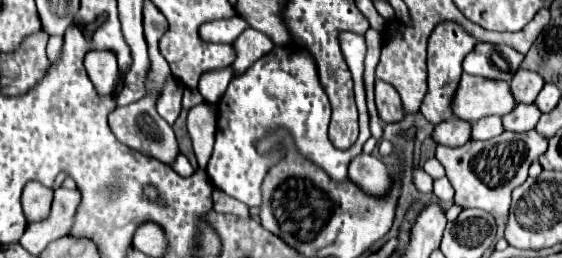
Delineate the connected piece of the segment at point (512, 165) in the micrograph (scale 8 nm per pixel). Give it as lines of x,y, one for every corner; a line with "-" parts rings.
534,129
526,133
504,131
498,137
488,141
468,141
462,147
444,147
438,145
436,159
444,165
446,177
456,189
454,203
462,209
478,207
494,217
506,219
512,203
512,191
522,185
528,177
528,169
534,159
538,159
546,151
546,141

